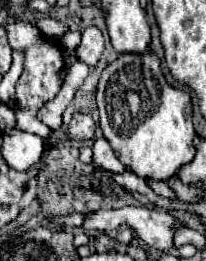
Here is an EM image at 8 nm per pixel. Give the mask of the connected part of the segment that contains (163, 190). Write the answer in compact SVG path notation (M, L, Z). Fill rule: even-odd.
M147 180L147 184L155 190L155 194L159 194L159 196L163 196L163 198L169 198L169 200L175 200L177 196L175 196L175 192L165 184L165 182L155 182L155 180Z

